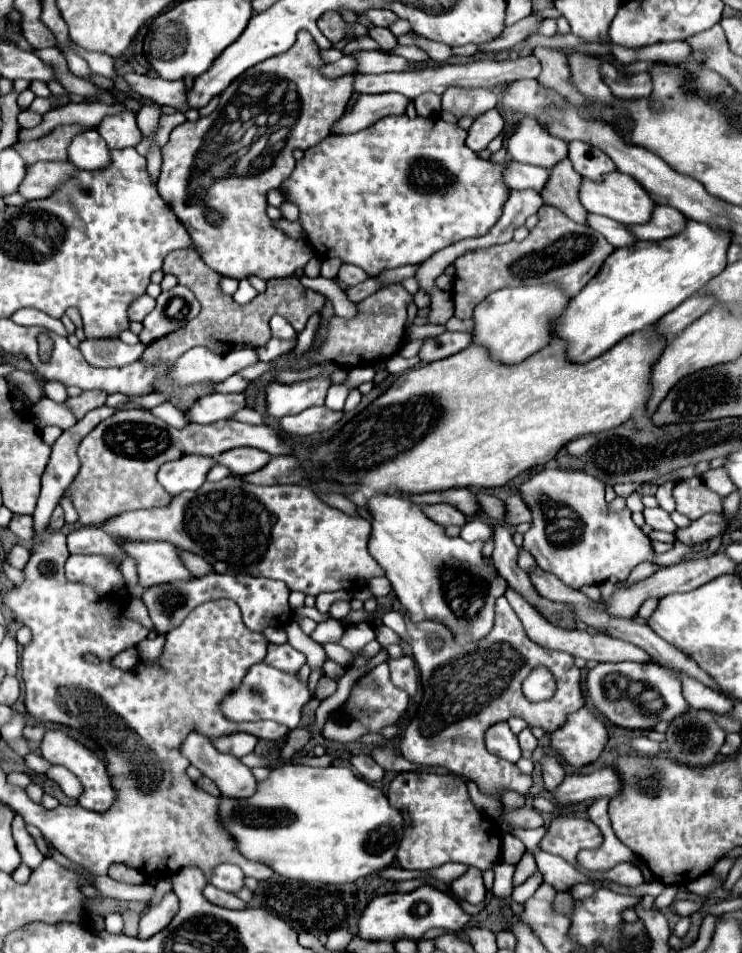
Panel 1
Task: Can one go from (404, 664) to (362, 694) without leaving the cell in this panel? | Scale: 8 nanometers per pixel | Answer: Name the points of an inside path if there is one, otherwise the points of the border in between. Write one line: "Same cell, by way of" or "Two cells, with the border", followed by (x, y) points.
Two cells, with the border (387, 662), (390, 671), (391, 683), (396, 688), (402, 689), (410, 697)

